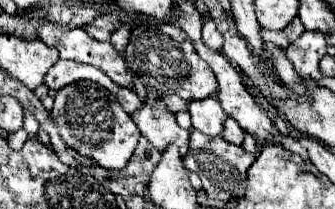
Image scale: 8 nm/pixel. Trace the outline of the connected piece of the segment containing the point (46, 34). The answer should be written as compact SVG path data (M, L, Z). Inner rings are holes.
M43 23L43 27L39 29L39 39L43 43L47 43L49 47L55 47L59 51L59 59L67 59L67 61L77 61L77 63L87 63L93 65L97 69L101 69L105 75L109 75L111 81L115 81L119 87L127 87L133 89L133 73L127 65L127 61L123 59L123 55L119 51L115 51L115 47L105 41L99 43L95 39L91 39L81 27L79 29L71 29L71 31L63 31L61 27L55 27L55 23Z

